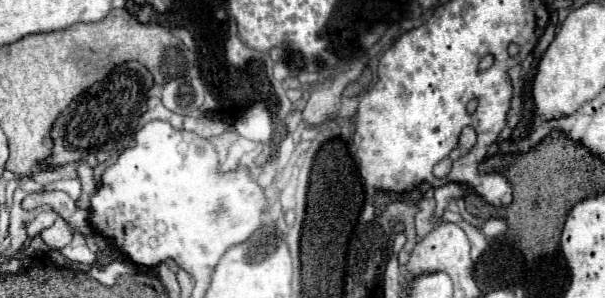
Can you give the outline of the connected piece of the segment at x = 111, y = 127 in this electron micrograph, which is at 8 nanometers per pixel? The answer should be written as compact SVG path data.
M127 61L119 65L103 81L91 85L79 95L75 111L65 109L57 117L51 129L53 151L47 159L39 161L37 167L41 171L55 171L69 163L79 163L81 157L87 157L87 153L111 151L113 147L117 147L119 139L139 127L139 119L147 111L149 87L153 87L153 75L139 61Z

